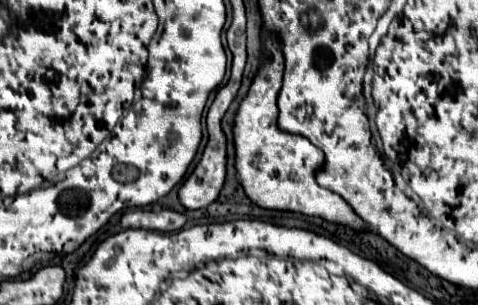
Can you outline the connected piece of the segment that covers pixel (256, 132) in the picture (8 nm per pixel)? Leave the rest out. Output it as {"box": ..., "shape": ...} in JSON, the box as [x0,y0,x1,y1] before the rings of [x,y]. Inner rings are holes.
{"box":[234,47,364,229],"shape":[[[278,47],[272,51],[272,61],[264,59],[252,87],[242,101],[236,123],[234,123],[234,143],[236,143],[236,169],[238,179],[246,195],[260,207],[294,211],[324,217],[328,221],[348,225],[352,229],[364,229],[364,221],[356,217],[350,205],[336,193],[320,187],[314,179],[314,171],[322,167],[324,153],[318,151],[306,137],[290,135],[278,129],[276,117],[276,97],[282,86],[284,59]]]}

